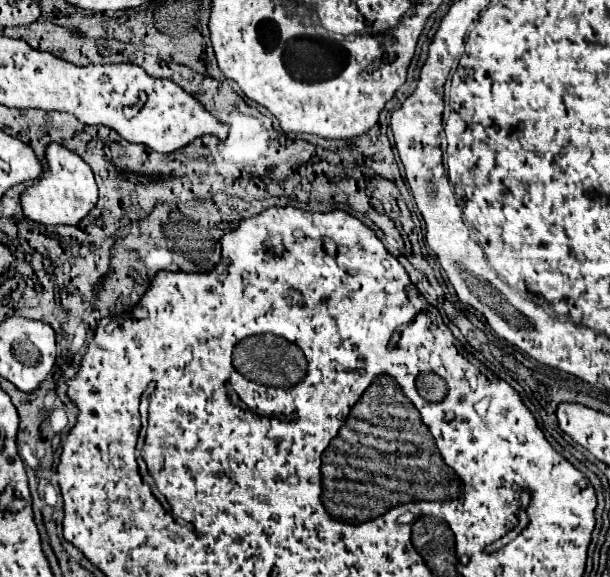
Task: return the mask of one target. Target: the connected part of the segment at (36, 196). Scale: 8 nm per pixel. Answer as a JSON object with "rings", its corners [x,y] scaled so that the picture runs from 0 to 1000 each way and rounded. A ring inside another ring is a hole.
{"rings":[[[82,250],[75,256],[75,274],[79,274],[79,302],[36,336],[39,371],[72,392],[128,388],[144,367],[151,367],[161,347],[161,326],[151,291],[128,267],[115,263],[98,250]]]}

